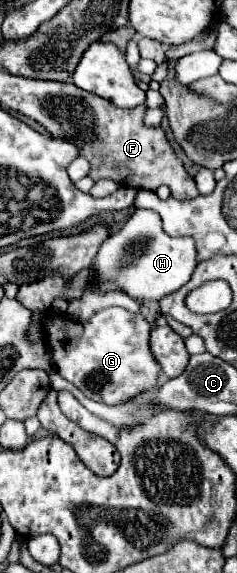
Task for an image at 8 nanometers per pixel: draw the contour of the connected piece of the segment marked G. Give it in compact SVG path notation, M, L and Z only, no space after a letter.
M123 307L101 309L91 319L85 319L85 321L73 321L69 317L59 319L59 315L51 315L51 317L45 317L43 329L45 329L45 339L61 341L61 349L51 351L53 361L59 369L59 375L65 377L67 381L71 381L79 391L85 393L85 397L89 397L93 401L103 401L107 405L117 405L117 403L123 403L127 399L137 397L143 391L153 389L155 383L157 383L159 365L155 363L155 359L149 351L149 331L151 331L151 327L143 317L139 317L133 323L131 313L125 311Z

